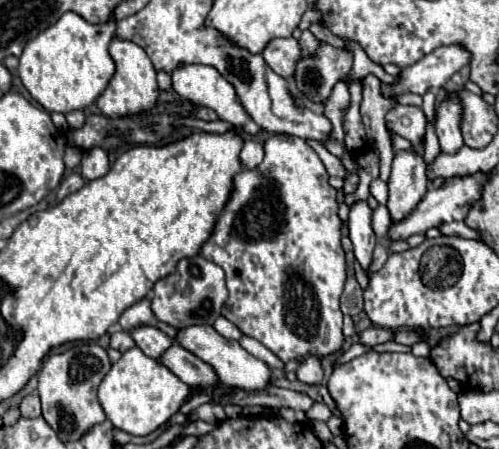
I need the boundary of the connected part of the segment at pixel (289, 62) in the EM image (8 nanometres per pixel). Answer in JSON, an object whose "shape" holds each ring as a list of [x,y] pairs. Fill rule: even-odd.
{"shape":[[[273,38],[263,50],[263,58],[279,76],[291,78],[295,64],[301,58],[299,42],[295,38]]]}

